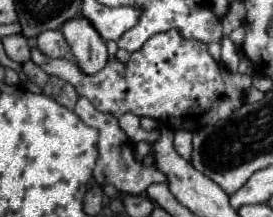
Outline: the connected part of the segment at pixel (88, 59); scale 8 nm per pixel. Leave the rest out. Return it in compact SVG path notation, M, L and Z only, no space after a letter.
M85 19L67 21L61 33L65 35L65 41L71 47L77 67L85 75L95 75L105 67L107 63L105 41L101 41L101 35L89 25L89 21Z

